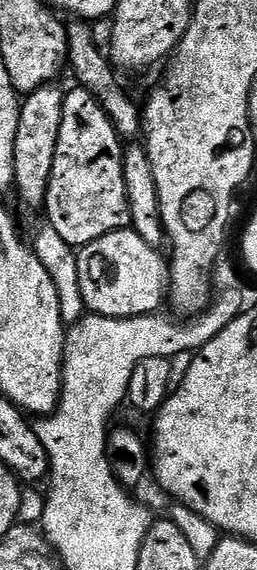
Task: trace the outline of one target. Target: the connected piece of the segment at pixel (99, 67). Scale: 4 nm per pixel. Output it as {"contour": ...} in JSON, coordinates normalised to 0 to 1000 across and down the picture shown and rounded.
{"contour":[[[280,32],[261,37],[265,51],[265,91],[261,118],[296,132],[292,146],[331,154],[362,172],[412,193],[444,228],[467,239],[471,247],[529,249],[549,244],[560,228],[560,207],[541,181],[525,182],[506,170],[482,163],[467,149],[455,121],[428,111],[424,100],[389,93],[374,79],[374,63],[358,58],[362,44],[339,35]]]}

